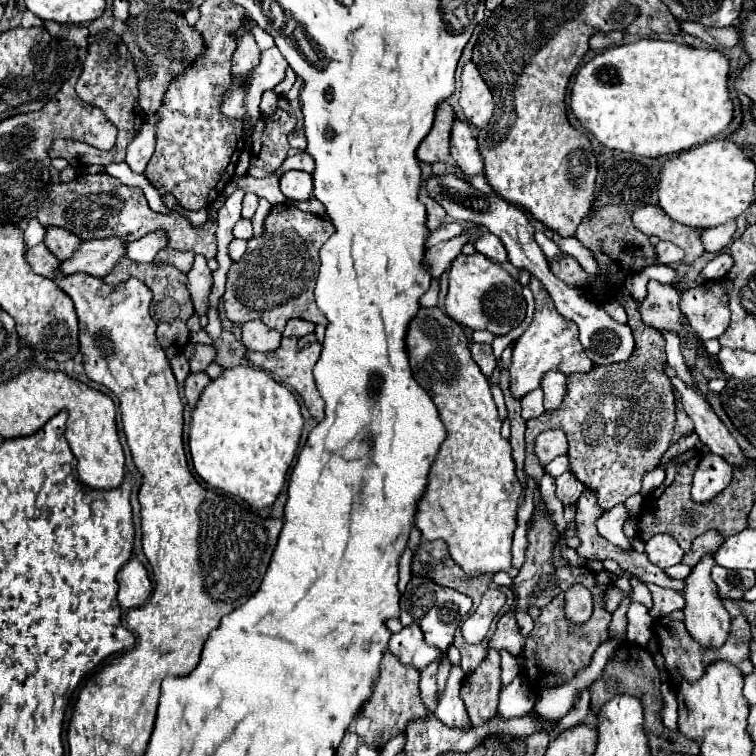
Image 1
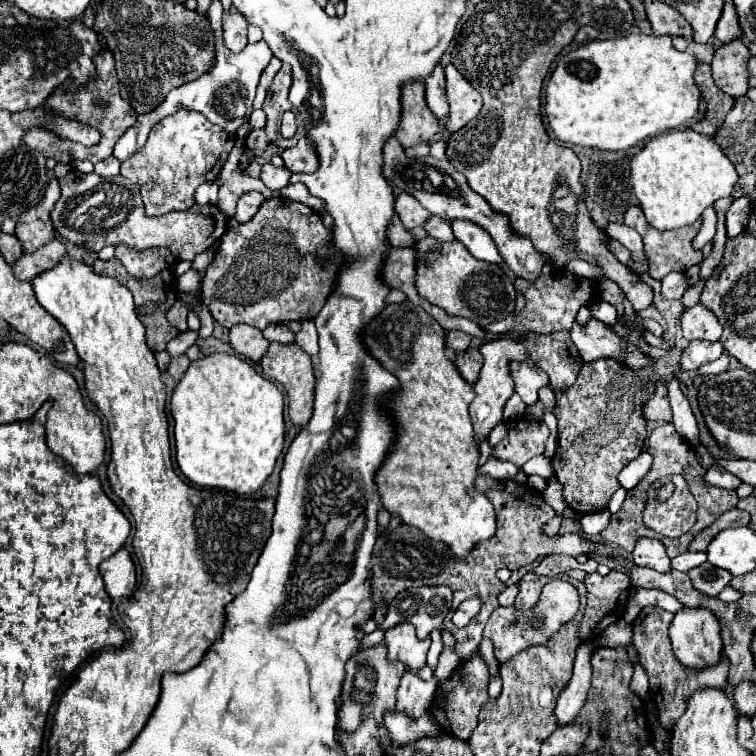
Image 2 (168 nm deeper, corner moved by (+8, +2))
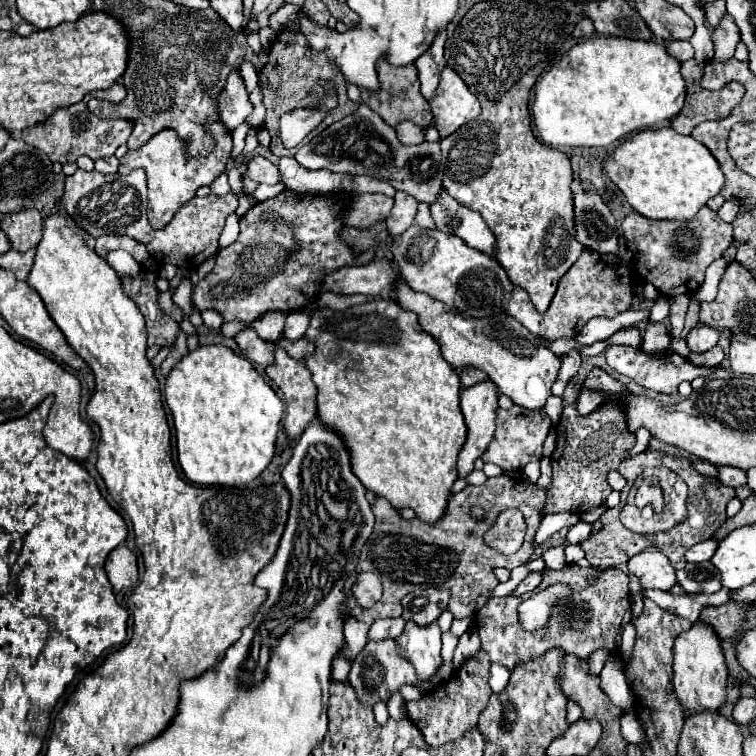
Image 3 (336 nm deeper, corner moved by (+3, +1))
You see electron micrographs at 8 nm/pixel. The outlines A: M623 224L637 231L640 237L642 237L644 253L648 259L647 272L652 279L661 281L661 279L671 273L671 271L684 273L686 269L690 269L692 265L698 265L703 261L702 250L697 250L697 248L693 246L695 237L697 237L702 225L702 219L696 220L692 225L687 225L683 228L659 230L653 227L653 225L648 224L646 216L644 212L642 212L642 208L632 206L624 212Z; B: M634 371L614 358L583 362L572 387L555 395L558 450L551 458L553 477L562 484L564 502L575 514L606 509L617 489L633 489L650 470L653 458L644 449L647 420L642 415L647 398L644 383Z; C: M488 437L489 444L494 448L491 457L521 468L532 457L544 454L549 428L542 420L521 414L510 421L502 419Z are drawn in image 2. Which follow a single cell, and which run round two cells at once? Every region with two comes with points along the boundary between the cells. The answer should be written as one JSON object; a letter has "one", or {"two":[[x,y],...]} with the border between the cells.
{"A":"one","B":{"two":[[644,449],[616,476],[620,487]]},"C":{"two":[[505,421],[505,435],[494,447]]}}

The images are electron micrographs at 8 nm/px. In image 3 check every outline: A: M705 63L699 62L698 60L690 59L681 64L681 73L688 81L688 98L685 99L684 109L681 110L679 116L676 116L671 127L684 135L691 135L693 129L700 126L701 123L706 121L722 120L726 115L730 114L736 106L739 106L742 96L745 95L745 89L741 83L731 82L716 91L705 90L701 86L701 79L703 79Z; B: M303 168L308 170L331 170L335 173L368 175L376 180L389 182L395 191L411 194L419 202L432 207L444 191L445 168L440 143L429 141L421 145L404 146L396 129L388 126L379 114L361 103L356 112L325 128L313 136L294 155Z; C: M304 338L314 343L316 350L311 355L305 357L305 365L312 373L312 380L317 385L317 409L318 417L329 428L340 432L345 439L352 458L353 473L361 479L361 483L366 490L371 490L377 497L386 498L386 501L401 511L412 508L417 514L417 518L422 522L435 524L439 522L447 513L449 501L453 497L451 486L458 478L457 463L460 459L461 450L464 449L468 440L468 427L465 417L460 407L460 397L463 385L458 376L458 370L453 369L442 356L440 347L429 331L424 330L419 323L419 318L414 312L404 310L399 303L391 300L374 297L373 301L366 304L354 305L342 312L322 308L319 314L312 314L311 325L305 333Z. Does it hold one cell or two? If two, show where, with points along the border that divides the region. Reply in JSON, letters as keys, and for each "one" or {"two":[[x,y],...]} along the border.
{"A":"one","B":"one","C":"one"}

